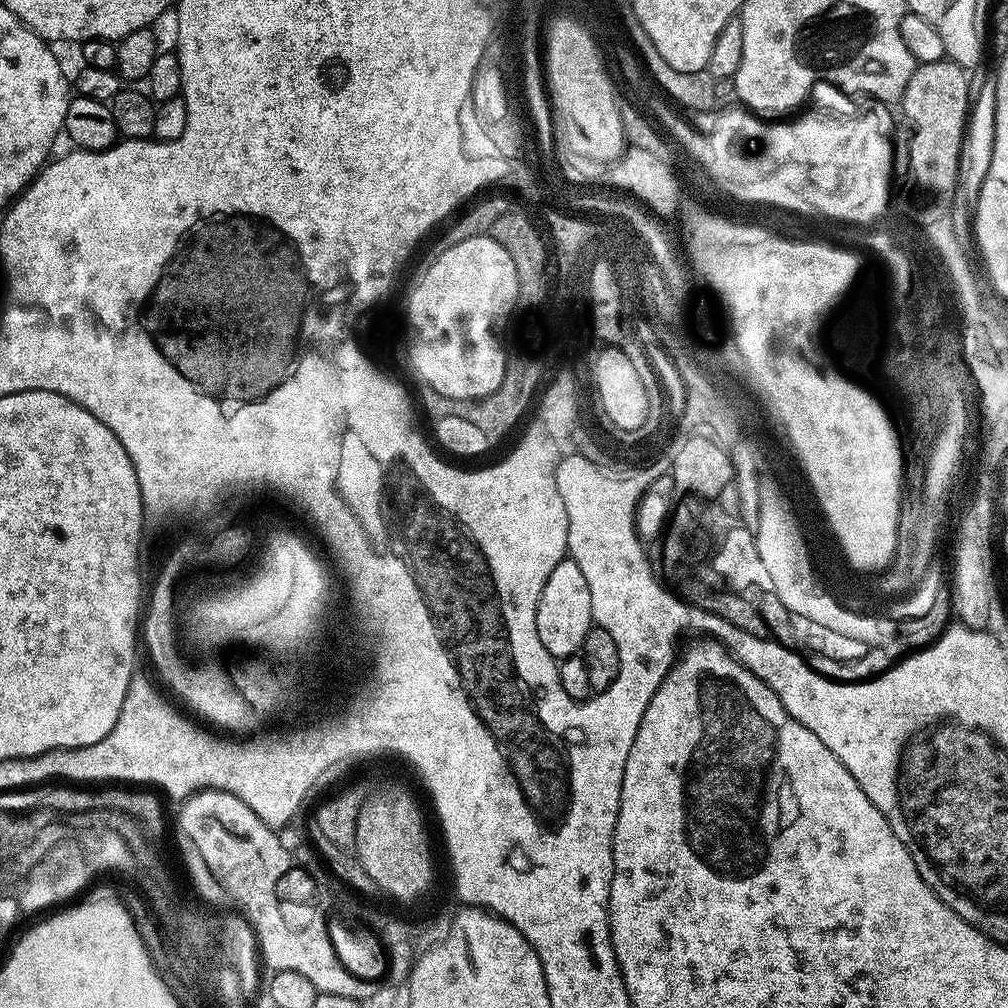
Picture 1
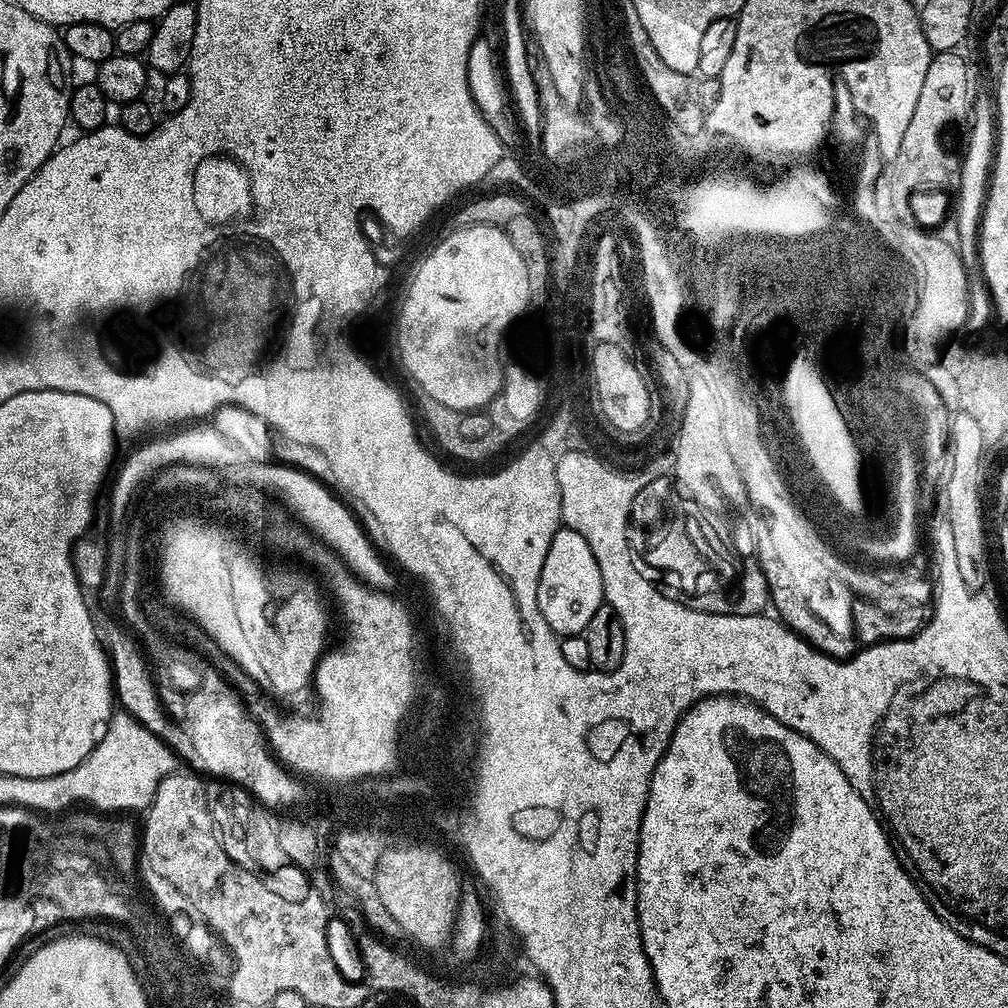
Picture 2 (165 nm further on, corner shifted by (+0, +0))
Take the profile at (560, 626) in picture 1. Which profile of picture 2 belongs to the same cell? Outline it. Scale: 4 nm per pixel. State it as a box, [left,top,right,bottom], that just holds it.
[537,526,605,638]

